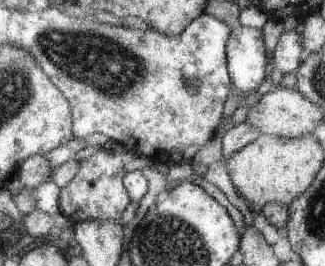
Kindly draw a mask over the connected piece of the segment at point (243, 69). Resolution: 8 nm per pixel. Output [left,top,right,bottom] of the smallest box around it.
[228,25,269,94]

